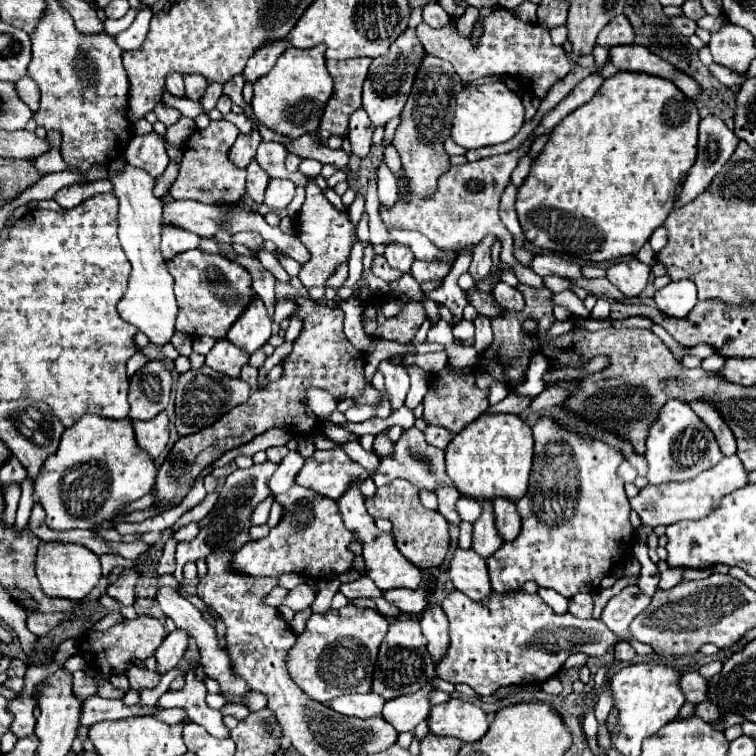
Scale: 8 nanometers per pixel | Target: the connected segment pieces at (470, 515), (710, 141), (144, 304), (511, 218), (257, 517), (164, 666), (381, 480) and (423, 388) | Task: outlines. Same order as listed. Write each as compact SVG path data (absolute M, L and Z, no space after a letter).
M459 497L457 511L459 511L463 521L473 523L481 515L481 501L475 501L475 499L469 499L469 497Z
M711 115L699 125L699 153L695 165L689 169L683 191L677 199L677 207L693 201L707 189L711 179L729 161L737 147L737 135L723 123L723 119Z
M125 163L119 173L111 177L111 183L111 193L119 199L119 241L129 263L133 265L133 271L129 275L129 289L119 301L117 311L125 321L143 331L153 343L165 345L175 331L177 301L173 295L173 277L167 271L165 259L159 251L163 203L159 197L155 197L155 179L151 179L145 169Z
M513 183L507 185L507 189L501 195L501 209L499 209L499 217L505 223L505 227L509 229L511 235L519 235L521 225L517 221L517 213L515 213L515 197L517 197L517 187Z
M267 497L267 499L265 499L265 501L263 501L263 503L261 503L253 513L251 513L251 519L253 519L255 525L263 525L263 523L267 523L273 501L275 501L275 497Z
M175 629L173 633L169 633L163 643L159 645L159 649L155 651L155 659L157 659L157 673L165 675L167 671L175 669L177 663L181 661L185 649L187 649L187 639L189 635L181 629Z
M411 427L411 429L405 429L403 435L399 437L399 441L395 441L395 451L393 455L389 457L381 457L379 455L379 469L375 473L375 485L377 487L383 487L387 483L391 483L393 479L401 477L401 479L407 479L411 481L417 489L421 491L431 491L435 493L437 487L451 487L451 479L447 477L445 473L445 453L427 445L425 443L425 437L423 437L423 431L419 431L417 427Z
M415 363L405 365L405 369L407 369L409 377L411 377L411 389L409 389L409 395L407 395L405 405L407 405L407 407L411 407L411 409L415 409L415 407L423 401L423 397L425 397L427 389L429 389L431 377L429 377L429 373L427 373L427 371L423 371L423 369L421 369L419 365L415 365Z

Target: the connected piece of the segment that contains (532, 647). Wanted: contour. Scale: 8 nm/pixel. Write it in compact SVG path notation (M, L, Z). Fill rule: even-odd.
M451 591L443 601L443 611L449 619L449 633L451 633L451 645L447 655L437 667L437 675L443 681L449 683L465 683L479 695L491 695L499 687L509 685L537 685L549 679L551 675L559 673L565 659L573 653L585 653L589 657L603 657L615 643L619 643L619 637L603 625L603 621L597 619L577 619L571 613L555 615L537 593L491 593L485 601L471 601L461 591Z

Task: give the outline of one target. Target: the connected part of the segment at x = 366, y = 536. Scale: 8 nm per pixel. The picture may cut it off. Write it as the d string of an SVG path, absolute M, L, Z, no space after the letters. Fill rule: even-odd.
M361 483L351 485L351 489L339 499L339 511L341 511L341 517L343 517L345 527L355 533L355 541L359 541L361 547L363 547L365 575L371 577L381 591L395 589L395 587L417 589L419 583L421 583L421 571L399 553L399 549L395 547L395 541L393 541L393 535L391 533L383 533L383 531L379 531L375 527L375 519L365 509L365 499L359 493L359 485Z

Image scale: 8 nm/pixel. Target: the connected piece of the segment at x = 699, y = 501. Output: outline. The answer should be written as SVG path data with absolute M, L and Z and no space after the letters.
M737 455L725 457L723 461L719 461L719 465L715 465L713 469L697 475L695 479L689 481L675 481L675 483L663 483L663 485L647 485L639 491L637 497L629 499L631 509L641 517L641 523L647 527L657 527L657 525L673 525L685 519L701 519L705 515L709 515L719 501L745 487L747 485L747 471L743 469L741 461Z

